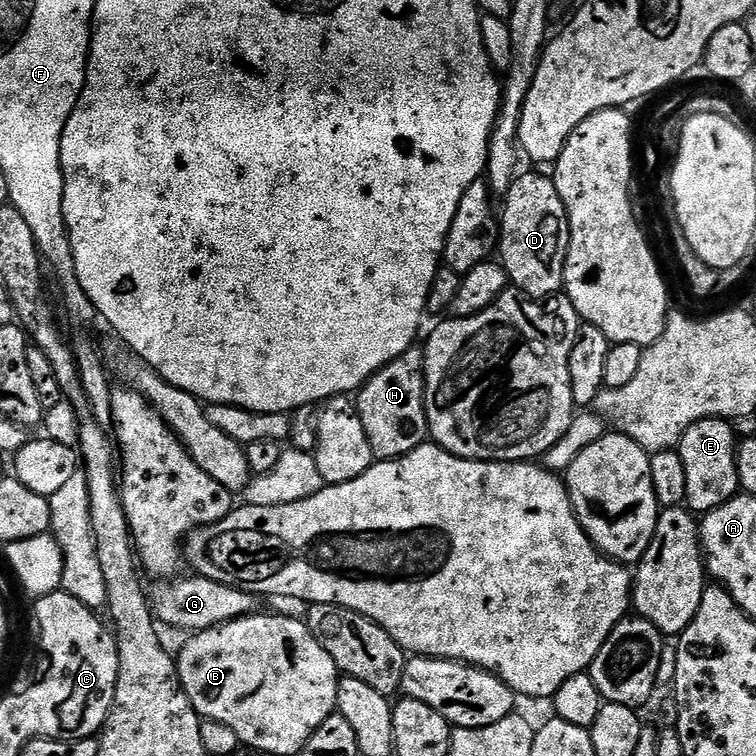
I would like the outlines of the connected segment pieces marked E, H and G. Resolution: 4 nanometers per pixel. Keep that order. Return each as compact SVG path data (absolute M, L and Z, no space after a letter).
M699 420L680 439L678 451L682 466L686 466L686 504L693 513L714 510L741 491L736 465L738 435L732 428L735 427L726 420Z
M408 348L401 356L378 370L360 389L354 400L356 413L362 418L370 450L377 461L396 460L429 439L424 405L424 350Z
M192 574L189 577L189 580L180 578L175 582L156 582L153 588L151 585L152 614L161 625L169 624L172 628L181 628L184 634L195 634L231 620L241 620L257 611L258 600L252 593L214 582L205 576Z

